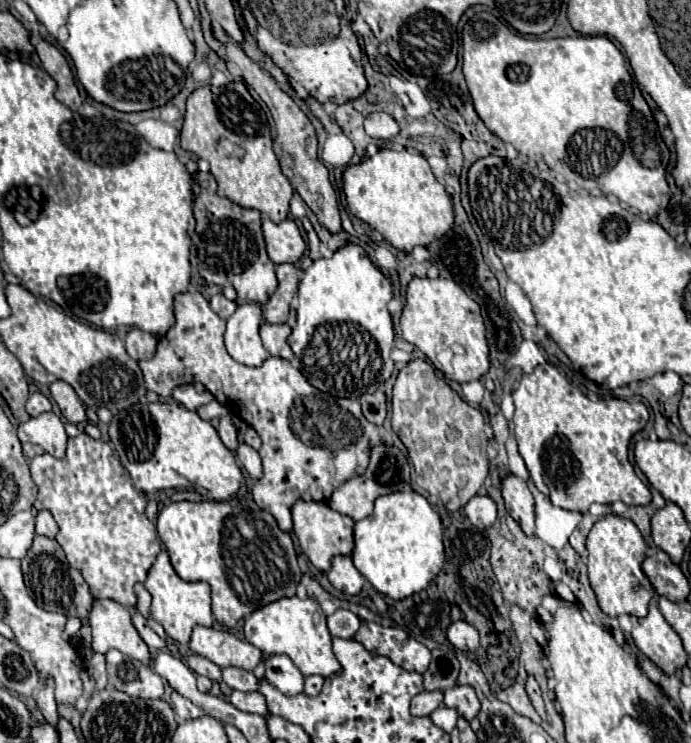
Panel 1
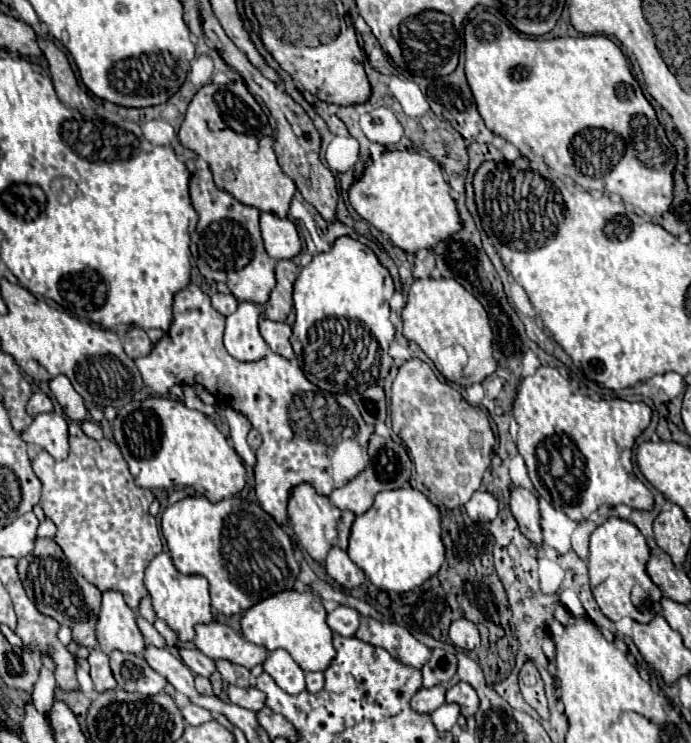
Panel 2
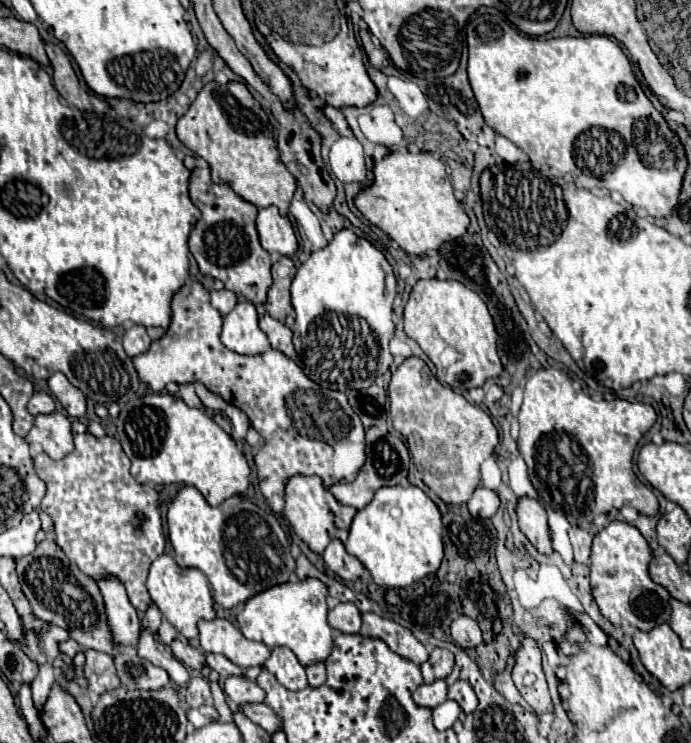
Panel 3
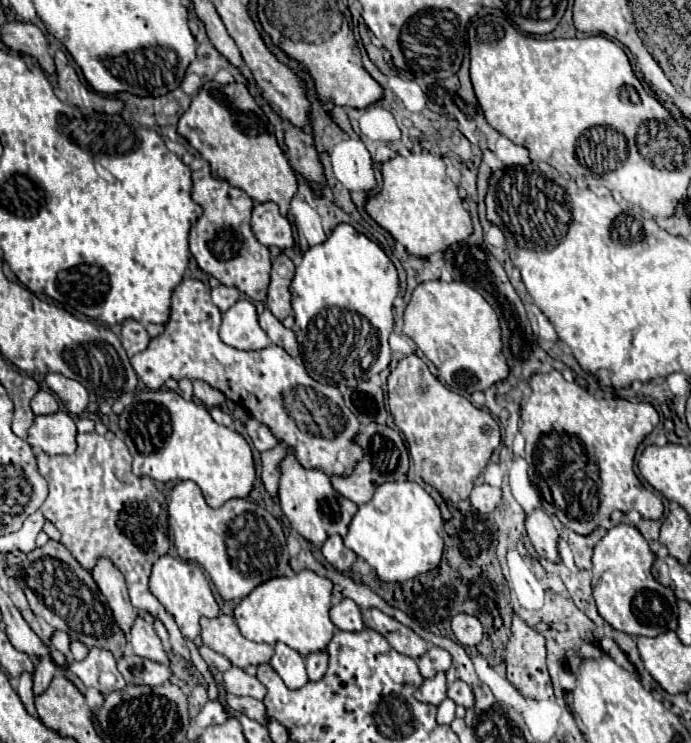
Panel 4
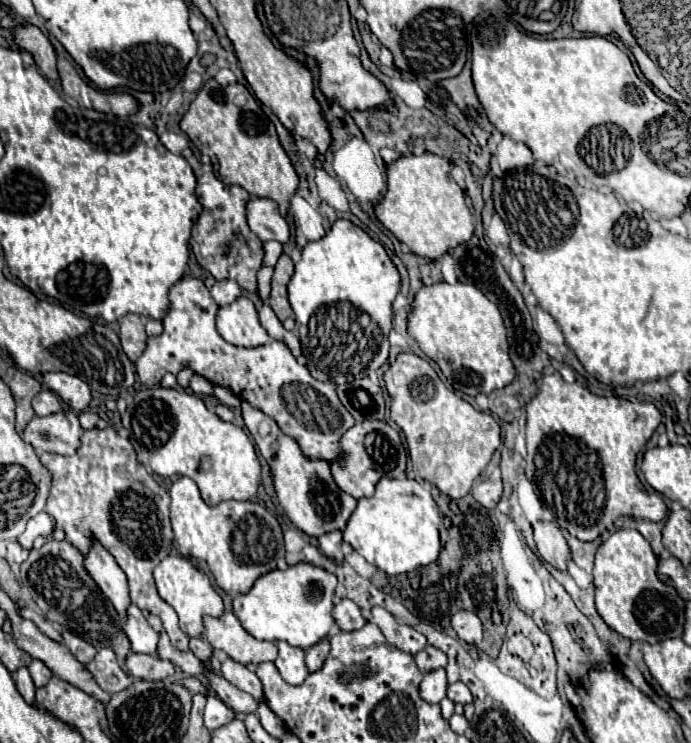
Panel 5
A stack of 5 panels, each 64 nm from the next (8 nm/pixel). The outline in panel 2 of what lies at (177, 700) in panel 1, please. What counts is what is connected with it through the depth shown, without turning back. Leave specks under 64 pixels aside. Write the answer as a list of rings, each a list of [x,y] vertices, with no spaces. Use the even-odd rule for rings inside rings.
[[[190,704],[190,706],[182,708],[182,714],[184,714],[186,722],[192,724],[192,726],[200,726],[200,724],[206,724],[206,722],[212,720],[212,712],[206,710],[206,708],[200,708],[196,704]]]

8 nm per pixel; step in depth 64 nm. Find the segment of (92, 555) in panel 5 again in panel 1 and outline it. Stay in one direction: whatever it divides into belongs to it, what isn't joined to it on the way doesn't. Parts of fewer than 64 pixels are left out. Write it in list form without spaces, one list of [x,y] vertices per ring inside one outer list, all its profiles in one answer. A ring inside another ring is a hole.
[[[98,600],[92,606],[90,624],[92,624],[92,650],[94,652],[106,654],[110,648],[116,648],[116,650],[140,660],[140,662],[150,662],[150,650],[148,650],[146,642],[140,638],[140,634],[136,632],[134,624],[132,624],[132,614],[120,602],[116,602],[116,600]]]

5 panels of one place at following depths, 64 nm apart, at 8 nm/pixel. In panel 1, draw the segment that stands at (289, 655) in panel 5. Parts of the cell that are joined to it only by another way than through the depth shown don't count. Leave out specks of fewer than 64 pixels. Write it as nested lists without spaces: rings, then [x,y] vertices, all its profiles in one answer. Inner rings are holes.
[[[274,654],[268,656],[264,664],[266,664],[266,680],[286,696],[294,696],[304,690],[304,676],[288,656]]]

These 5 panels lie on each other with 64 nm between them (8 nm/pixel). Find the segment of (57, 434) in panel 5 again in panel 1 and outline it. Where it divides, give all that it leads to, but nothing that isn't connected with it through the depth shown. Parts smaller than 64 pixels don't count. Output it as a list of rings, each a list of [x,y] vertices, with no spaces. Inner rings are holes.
[[[44,412],[28,422],[20,424],[18,428],[20,442],[32,442],[44,448],[44,452],[52,454],[54,458],[62,458],[66,452],[66,430],[62,420],[54,412]]]

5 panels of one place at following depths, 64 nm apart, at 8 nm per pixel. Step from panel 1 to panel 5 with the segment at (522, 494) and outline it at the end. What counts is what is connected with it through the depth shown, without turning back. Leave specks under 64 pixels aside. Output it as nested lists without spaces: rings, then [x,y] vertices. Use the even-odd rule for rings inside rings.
[[[538,522],[534,524],[534,540],[538,546],[540,558],[552,564],[554,568],[566,572],[566,564],[572,554],[560,528],[554,522]]]

